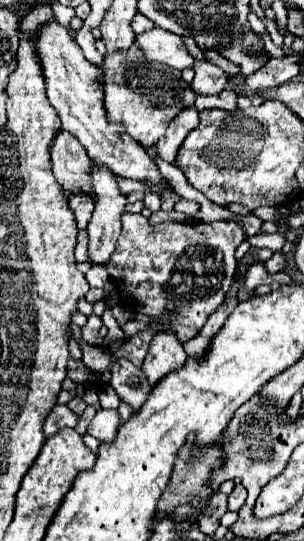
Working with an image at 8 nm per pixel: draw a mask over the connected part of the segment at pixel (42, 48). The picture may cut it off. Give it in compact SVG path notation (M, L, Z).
M54 20L42 24L42 30L38 30L38 34L34 36L34 48L42 64L46 96L62 120L62 130L78 138L78 142L86 148L92 162L106 166L116 176L150 184L148 192L156 194L162 200L164 212L170 212L176 204L174 192L168 190L168 182L160 174L154 160L146 154L146 150L142 150L138 142L134 142L134 138L130 138L130 134L126 134L126 128L122 124L112 124L106 118L102 70L84 58L80 46L70 36L68 28Z

